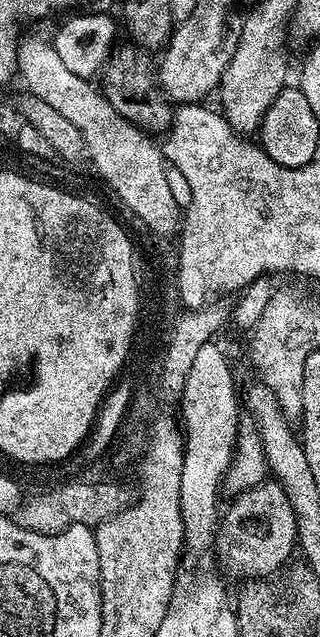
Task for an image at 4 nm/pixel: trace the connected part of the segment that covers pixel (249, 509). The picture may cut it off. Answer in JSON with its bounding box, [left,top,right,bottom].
[216,479,297,579]

